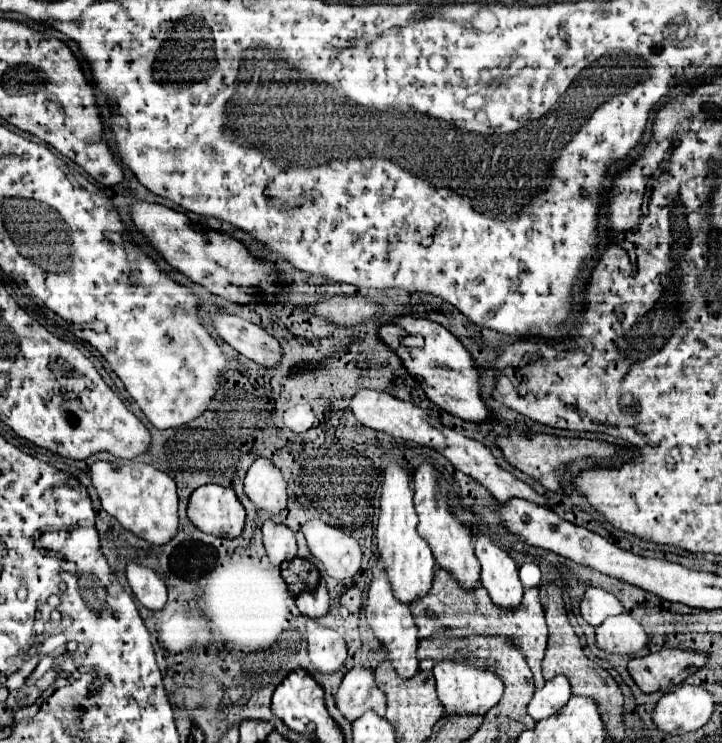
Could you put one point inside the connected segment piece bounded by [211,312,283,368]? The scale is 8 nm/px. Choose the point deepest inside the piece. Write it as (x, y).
(248, 339)

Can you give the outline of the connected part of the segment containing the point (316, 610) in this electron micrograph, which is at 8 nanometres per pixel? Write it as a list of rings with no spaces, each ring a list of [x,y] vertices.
[[[321,578],[321,584],[315,590],[311,590],[307,594],[299,594],[297,608],[303,616],[315,618],[315,620],[329,612],[329,594],[327,594],[323,578]]]

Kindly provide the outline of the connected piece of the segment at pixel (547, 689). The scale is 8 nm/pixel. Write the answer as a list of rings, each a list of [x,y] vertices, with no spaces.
[[[555,676],[541,690],[537,690],[533,694],[531,702],[527,704],[527,714],[535,722],[545,720],[545,718],[557,714],[567,704],[569,696],[571,696],[569,680],[565,676]]]

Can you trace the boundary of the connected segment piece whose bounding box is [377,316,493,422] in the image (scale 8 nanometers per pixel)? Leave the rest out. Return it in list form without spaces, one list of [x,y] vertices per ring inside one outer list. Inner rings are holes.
[[[399,316],[393,322],[381,324],[381,328],[377,330],[377,338],[399,356],[407,372],[419,382],[427,398],[435,402],[439,408],[471,422],[483,422],[493,416],[479,396],[481,376],[479,376],[479,370],[475,368],[475,360],[465,350],[465,346],[441,324],[425,318]],[[407,336],[417,336],[419,344],[405,342]]]

